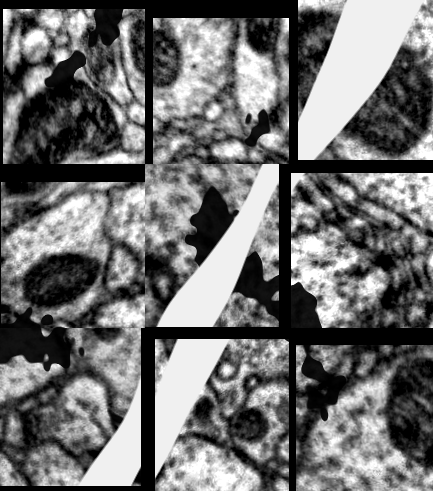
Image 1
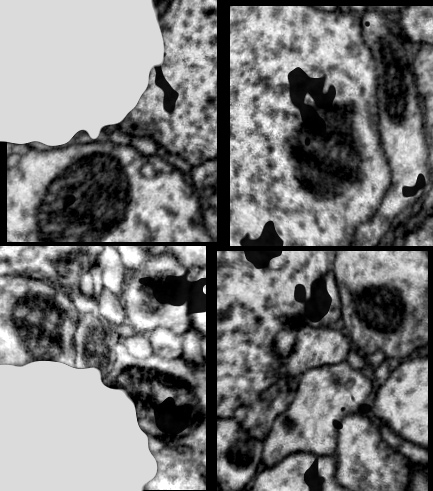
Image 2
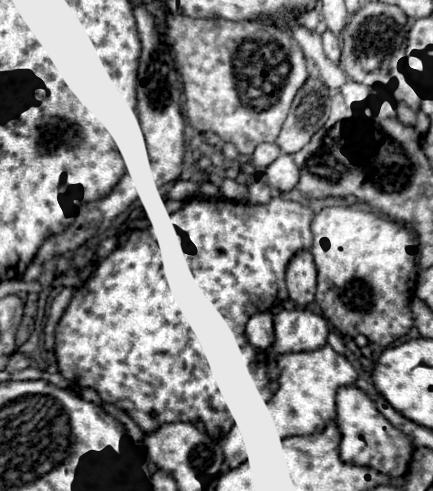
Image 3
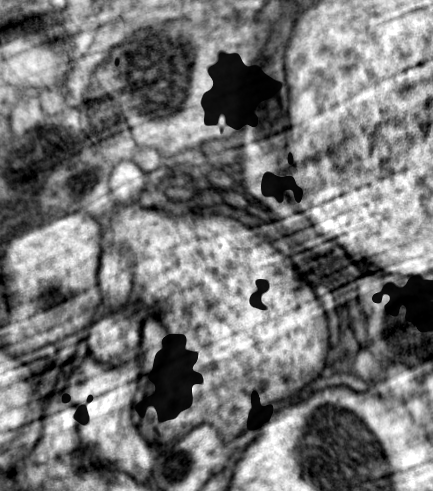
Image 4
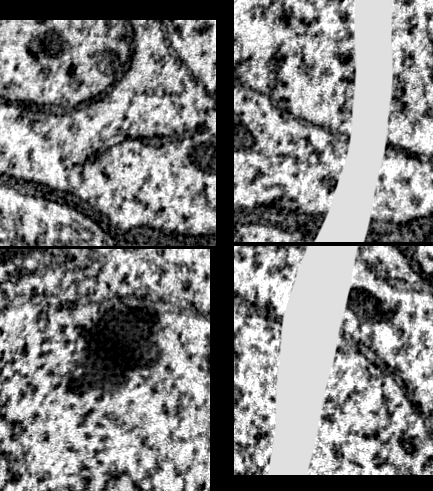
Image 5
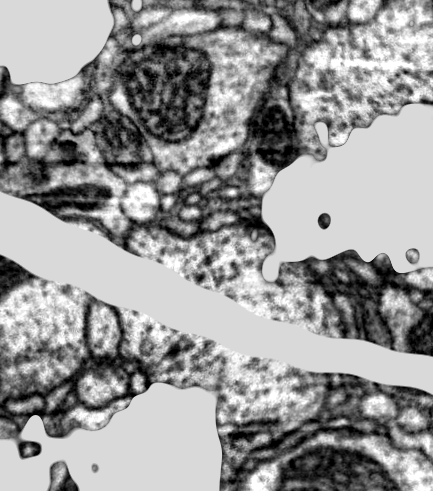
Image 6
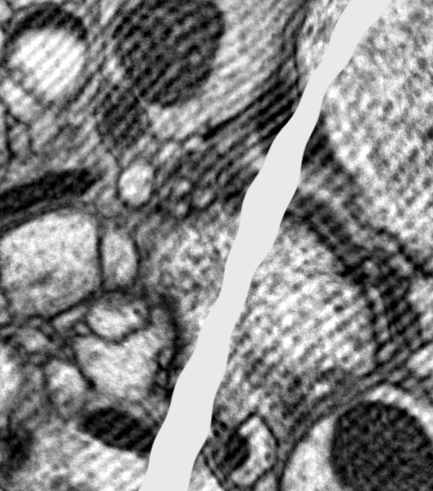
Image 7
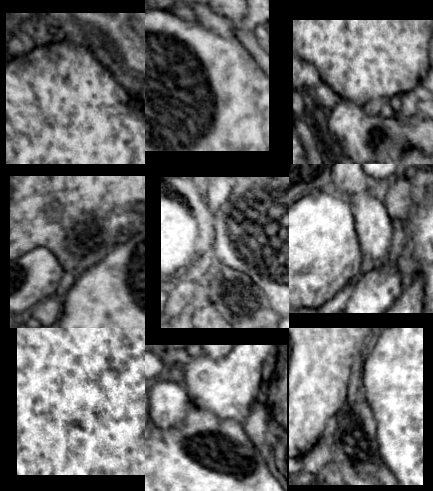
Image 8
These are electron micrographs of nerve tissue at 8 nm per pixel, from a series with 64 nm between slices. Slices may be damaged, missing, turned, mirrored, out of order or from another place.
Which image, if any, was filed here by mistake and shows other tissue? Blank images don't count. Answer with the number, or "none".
5

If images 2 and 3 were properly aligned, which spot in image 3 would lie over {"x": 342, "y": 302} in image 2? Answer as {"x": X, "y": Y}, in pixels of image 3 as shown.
{"x": 317, "y": 287}

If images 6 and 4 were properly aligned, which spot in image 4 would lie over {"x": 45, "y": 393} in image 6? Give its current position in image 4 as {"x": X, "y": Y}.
{"x": 57, "y": 342}

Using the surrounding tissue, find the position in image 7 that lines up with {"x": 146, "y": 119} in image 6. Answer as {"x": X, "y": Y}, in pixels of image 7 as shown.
{"x": 142, "y": 81}

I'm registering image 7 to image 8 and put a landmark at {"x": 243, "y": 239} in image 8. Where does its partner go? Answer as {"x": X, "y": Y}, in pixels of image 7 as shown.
{"x": 130, "y": 52}

